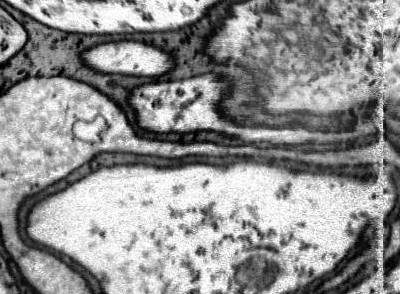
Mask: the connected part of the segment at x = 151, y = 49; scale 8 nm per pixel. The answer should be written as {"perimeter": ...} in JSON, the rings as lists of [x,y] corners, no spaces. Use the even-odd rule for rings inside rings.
{"perimeter":[[[119,40],[119,42],[95,44],[87,50],[83,50],[81,58],[83,58],[85,66],[89,66],[97,72],[103,72],[103,74],[125,74],[125,76],[147,76],[147,78],[167,74],[175,66],[171,54],[167,54],[165,50],[161,50],[153,44],[145,44],[145,42],[137,42],[137,40]]]}

